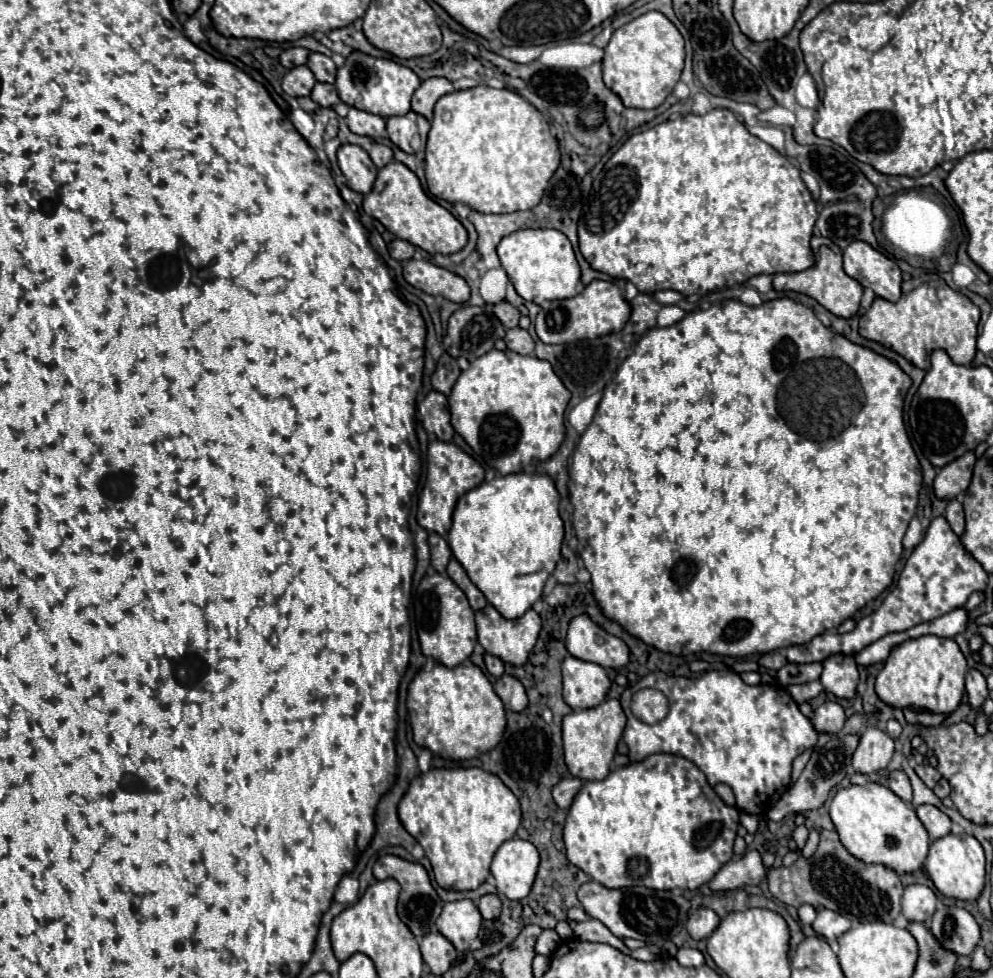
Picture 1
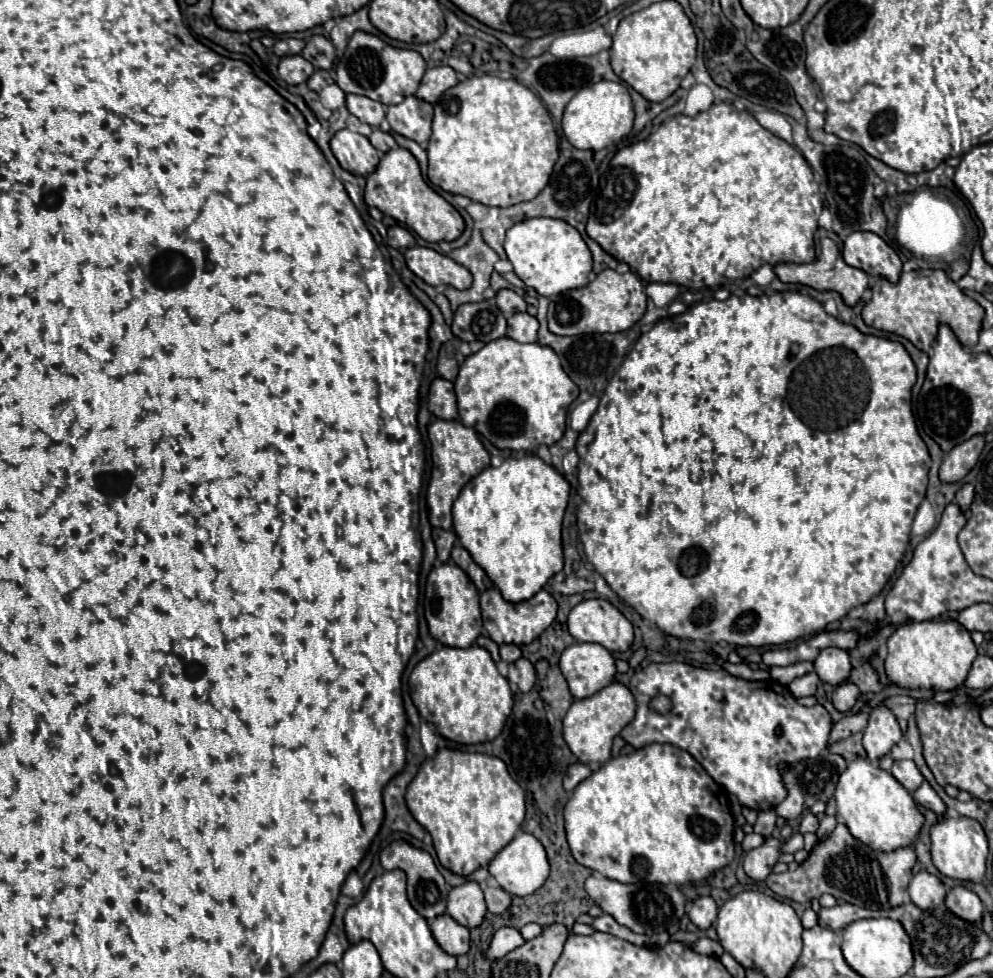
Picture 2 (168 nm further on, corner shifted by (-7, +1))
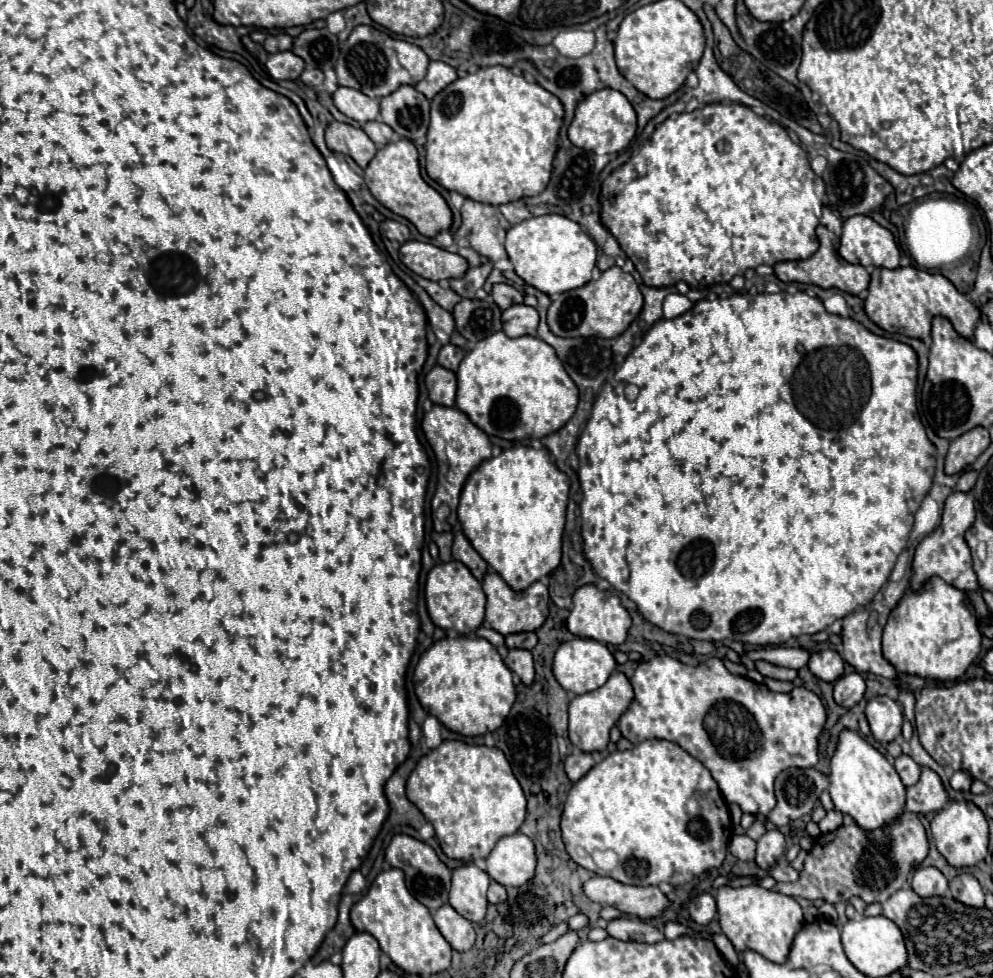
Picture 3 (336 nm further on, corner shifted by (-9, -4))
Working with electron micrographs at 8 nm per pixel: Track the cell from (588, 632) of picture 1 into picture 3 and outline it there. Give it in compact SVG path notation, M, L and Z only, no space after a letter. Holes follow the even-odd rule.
M584 584L572 594L572 610L568 616L568 630L582 638L594 638L604 644L622 644L628 636L630 614L612 590L598 590L596 584Z

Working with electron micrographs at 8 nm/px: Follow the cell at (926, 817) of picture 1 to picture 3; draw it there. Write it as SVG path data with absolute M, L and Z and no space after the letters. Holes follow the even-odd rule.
M922 768L920 780L914 786L906 788L904 808L908 812L918 812L918 814L938 812L948 804L948 800L950 798L946 794L942 778L934 770Z

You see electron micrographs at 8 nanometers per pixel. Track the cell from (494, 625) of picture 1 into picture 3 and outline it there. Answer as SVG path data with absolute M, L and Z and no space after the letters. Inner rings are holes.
M486 572L482 580L486 592L486 622L500 634L514 634L524 630L538 630L548 616L548 588L542 582L530 584L526 590L512 590L496 572Z

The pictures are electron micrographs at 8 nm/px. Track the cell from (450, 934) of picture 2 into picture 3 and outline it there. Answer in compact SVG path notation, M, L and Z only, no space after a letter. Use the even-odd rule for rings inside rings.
M444 904L434 912L434 922L454 950L468 952L474 946L474 926L464 916L460 916L450 904Z

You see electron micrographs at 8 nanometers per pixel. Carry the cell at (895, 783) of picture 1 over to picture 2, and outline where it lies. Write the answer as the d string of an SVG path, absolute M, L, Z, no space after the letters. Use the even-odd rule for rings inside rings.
M896 761L896 763L892 765L890 773L892 773L910 793L914 793L914 791L922 785L922 781L924 781L924 777L922 777L920 771L916 769L914 761Z

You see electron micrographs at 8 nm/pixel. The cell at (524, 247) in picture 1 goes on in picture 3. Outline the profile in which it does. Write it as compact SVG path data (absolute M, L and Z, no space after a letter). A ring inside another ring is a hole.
M544 214L514 224L506 234L506 252L514 272L534 288L552 296L584 286L596 266L596 244L574 220L560 214Z

